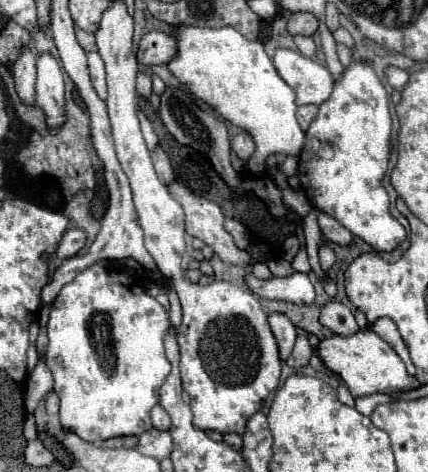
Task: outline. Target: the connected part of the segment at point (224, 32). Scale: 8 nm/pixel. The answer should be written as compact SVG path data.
M178 26L178 54L174 62L168 64L170 72L184 84L188 90L212 106L224 120L242 128L254 138L256 152L248 160L248 168L252 172L264 172L264 162L270 154L286 154L298 156L304 148L306 134L296 120L296 92L280 78L272 60L264 52L260 40L246 40L236 28L196 28L196 26Z

